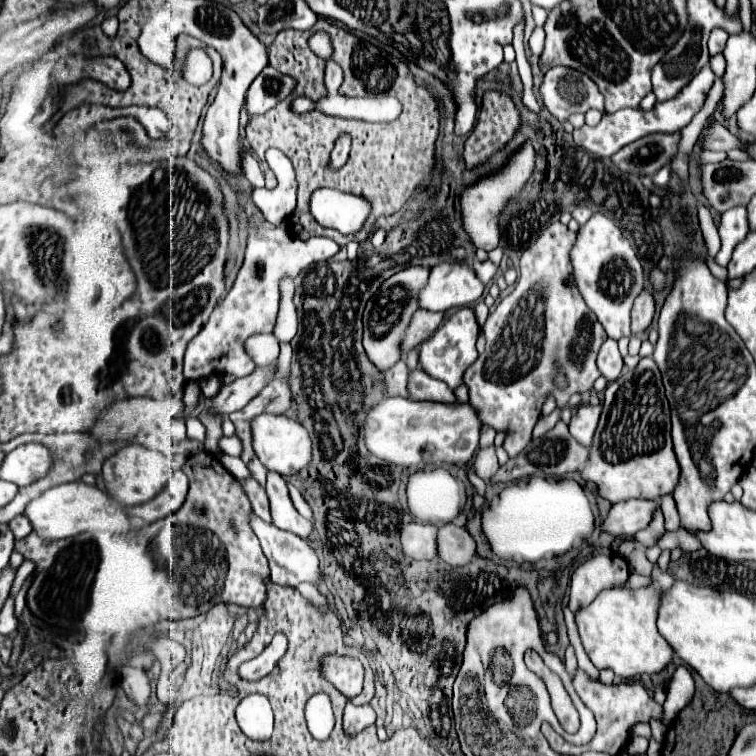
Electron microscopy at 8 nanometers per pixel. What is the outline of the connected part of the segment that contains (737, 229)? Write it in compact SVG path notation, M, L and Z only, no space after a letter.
M736 206L736 208L730 208L728 212L724 212L722 222L718 226L718 232L722 238L722 248L720 248L718 256L714 258L714 262L720 266L728 266L734 246L742 240L742 236L748 234L748 230L750 230L750 226L748 226L748 216L746 216L744 206Z

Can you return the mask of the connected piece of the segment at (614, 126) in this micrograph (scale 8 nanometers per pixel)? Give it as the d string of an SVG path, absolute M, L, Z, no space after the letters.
M704 66L692 80L690 84L686 84L686 88L682 88L682 92L678 92L678 96L674 96L674 100L666 100L666 102L656 102L652 110L644 112L640 108L626 108L626 110L618 110L614 114L604 114L598 126L588 126L584 124L580 130L574 130L574 142L582 148L586 148L588 152L592 152L594 156L602 156L602 158L610 158L614 156L620 148L624 148L626 144L648 136L648 134L674 134L678 130L682 130L686 124L690 124L690 120L694 118L694 114L702 108L708 90L712 88L716 76L710 70L710 66Z

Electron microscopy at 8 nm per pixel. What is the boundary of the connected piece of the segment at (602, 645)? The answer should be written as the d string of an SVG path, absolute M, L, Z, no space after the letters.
M652 584L642 590L616 588L604 590L590 606L580 608L574 614L582 646L598 670L612 670L616 676L634 678L640 674L658 674L672 660L674 650L658 634L656 616L658 616L660 596L658 586Z

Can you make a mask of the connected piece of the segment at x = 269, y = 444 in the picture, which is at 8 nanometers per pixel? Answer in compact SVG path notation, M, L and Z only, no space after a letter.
M262 414L254 418L254 424L250 424L250 428L254 454L264 464L266 470L274 470L282 476L292 476L310 464L310 436L306 428L296 420L290 420L284 414L282 416Z

